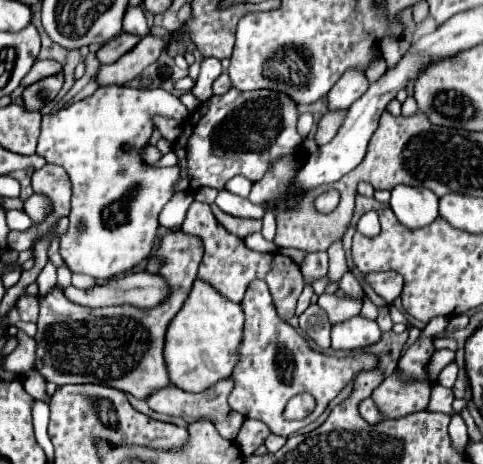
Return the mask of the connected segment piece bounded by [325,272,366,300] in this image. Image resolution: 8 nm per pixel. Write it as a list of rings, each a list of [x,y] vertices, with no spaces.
[[[348,272],[340,280],[340,284],[329,284],[325,289],[327,293],[336,293],[339,291],[346,296],[350,296],[350,298],[354,298],[354,300],[364,300],[366,298],[366,292],[364,292],[362,284],[356,280],[356,276],[352,272]]]

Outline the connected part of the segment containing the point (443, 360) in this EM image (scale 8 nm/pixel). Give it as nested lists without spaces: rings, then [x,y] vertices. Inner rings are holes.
[[[448,348],[436,350],[436,352],[434,352],[434,356],[432,356],[432,360],[430,360],[430,364],[428,364],[430,380],[432,380],[432,382],[436,382],[438,372],[440,372],[440,370],[442,370],[446,364],[450,364],[452,360],[454,360],[454,352],[452,352],[452,350],[448,350]]]

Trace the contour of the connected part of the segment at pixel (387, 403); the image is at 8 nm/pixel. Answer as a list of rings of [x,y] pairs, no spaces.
[[[394,372],[374,392],[372,400],[384,418],[400,418],[418,410],[424,410],[430,402],[430,384],[408,382],[404,384]]]

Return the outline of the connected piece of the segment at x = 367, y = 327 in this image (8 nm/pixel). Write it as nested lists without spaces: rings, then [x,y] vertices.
[[[354,316],[346,324],[336,324],[332,328],[332,348],[334,350],[358,350],[372,346],[380,340],[382,332],[376,322]]]

